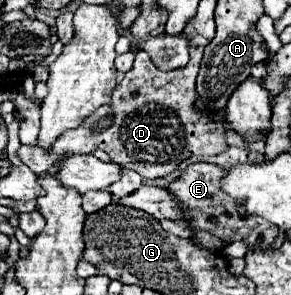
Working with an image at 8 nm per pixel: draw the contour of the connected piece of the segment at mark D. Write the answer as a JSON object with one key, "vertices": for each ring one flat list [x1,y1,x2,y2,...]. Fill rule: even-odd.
{"vertices":[[194,35,188,37,190,43,190,63,182,69,172,69,172,71,162,71,156,65,152,65,150,55,146,51,138,51,136,53,136,61,134,67,126,73,126,77,116,85,110,105,102,105,100,109,96,109,94,115,86,117,86,123,82,123,78,129,70,129,66,133,62,133,58,137,58,141,50,147,50,149,42,149,40,145,20,145,18,149,18,157,24,165,28,165,34,173,44,173,50,169,50,165,54,165,54,161,58,161,64,155,72,155,72,153,92,153,94,149,102,149,110,155,110,159,122,167,128,167,136,173,140,173,142,177,148,179,156,179,156,177,166,177,170,175,182,161,190,159,190,157,202,157,202,155,218,155,226,149,226,133,222,129,216,129,214,123,206,117,202,117,194,103,196,103,196,75,198,75,198,67,200,67,200,59,202,59,202,51,204,45,208,43,206,39],[108,115,112,115,112,125,104,127,104,129,92,129,96,123,104,121]]}

